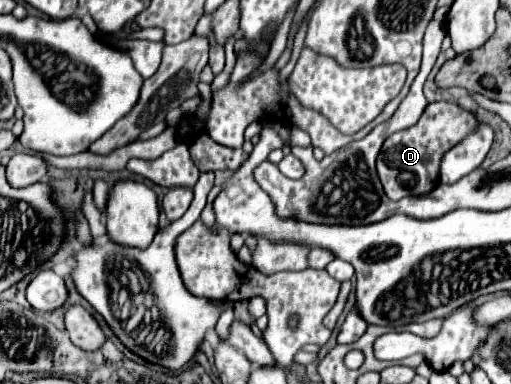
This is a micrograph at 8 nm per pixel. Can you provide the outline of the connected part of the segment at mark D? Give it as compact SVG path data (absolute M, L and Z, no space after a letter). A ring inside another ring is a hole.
M432 102L426 106L422 118L400 132L394 132L386 138L382 144L382 150L376 160L378 178L384 186L384 192L390 200L400 200L404 196L420 196L428 194L438 184L438 172L440 172L440 160L442 156L462 140L462 136L468 136L476 128L478 120L472 112L460 108L454 102Z

